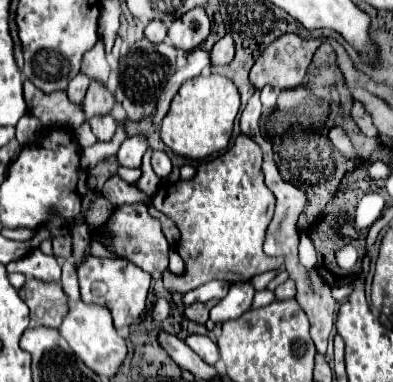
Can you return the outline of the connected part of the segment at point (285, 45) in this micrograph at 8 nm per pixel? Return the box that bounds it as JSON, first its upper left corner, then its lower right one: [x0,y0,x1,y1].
[249,34,323,90]

